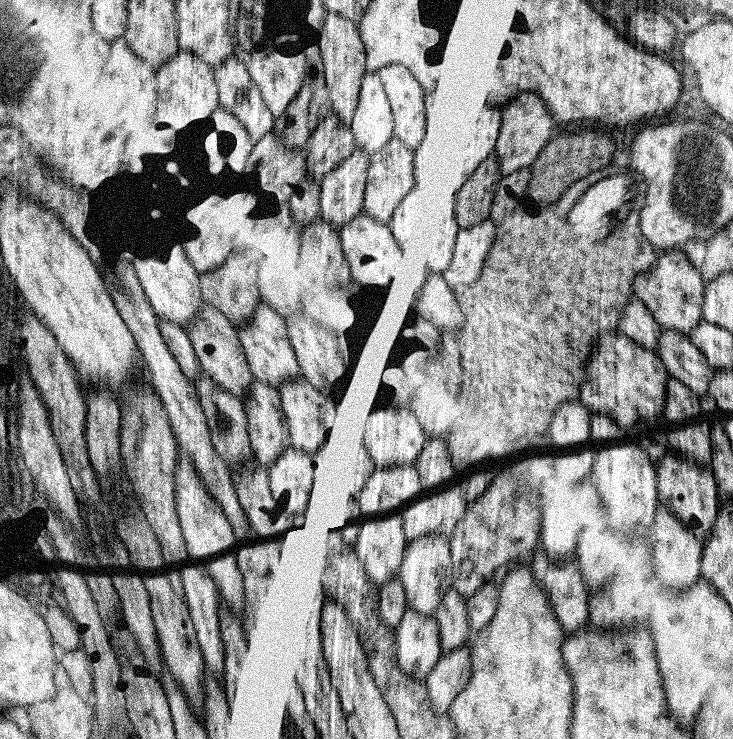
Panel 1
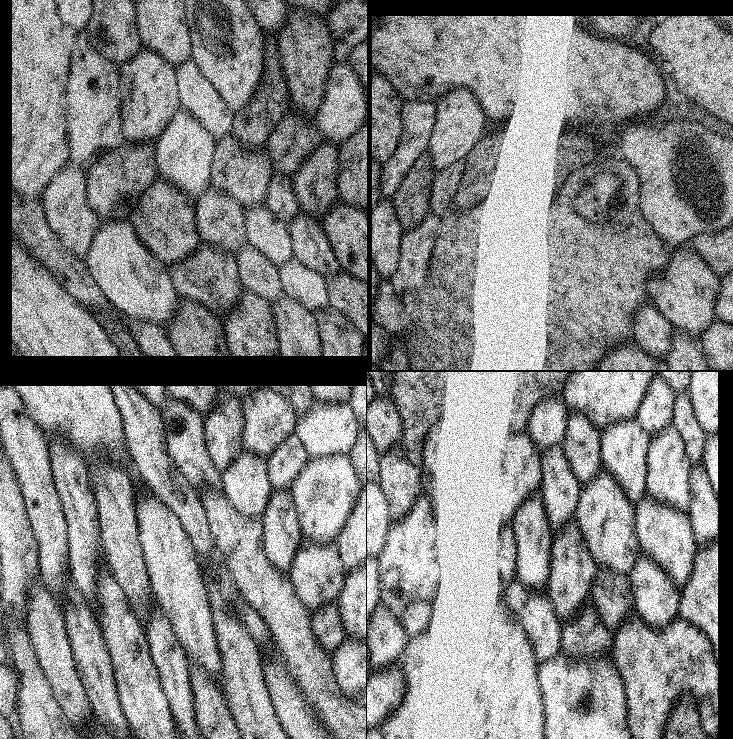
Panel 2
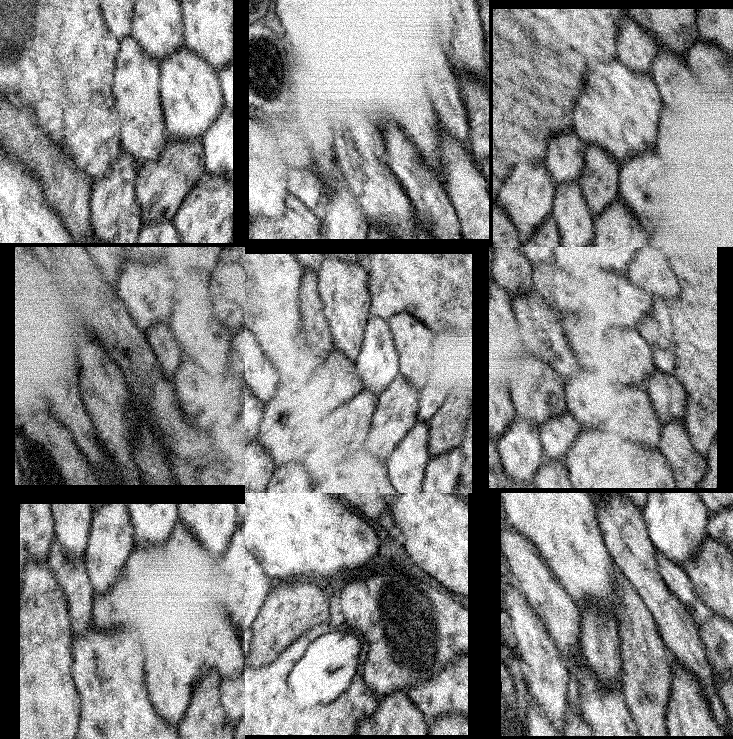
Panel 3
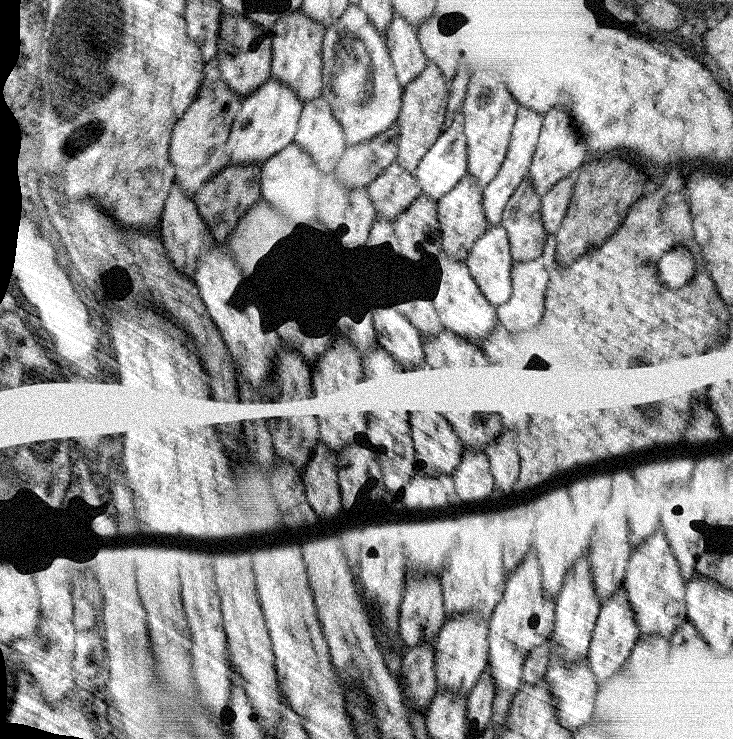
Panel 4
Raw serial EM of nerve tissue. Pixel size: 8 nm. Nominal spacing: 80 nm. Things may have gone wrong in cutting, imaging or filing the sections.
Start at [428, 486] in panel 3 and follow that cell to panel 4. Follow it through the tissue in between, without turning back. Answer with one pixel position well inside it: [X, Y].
[529, 281]

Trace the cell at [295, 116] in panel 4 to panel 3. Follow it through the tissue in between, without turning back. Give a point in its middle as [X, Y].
[192, 88]

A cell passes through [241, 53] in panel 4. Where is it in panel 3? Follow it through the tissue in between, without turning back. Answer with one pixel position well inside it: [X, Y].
[158, 17]

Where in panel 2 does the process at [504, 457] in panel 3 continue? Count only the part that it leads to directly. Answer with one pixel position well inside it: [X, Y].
[245, 480]

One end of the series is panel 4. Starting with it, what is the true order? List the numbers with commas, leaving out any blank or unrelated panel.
4, 2, 1, 3

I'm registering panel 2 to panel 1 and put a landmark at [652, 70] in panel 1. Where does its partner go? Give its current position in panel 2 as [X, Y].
[627, 58]

